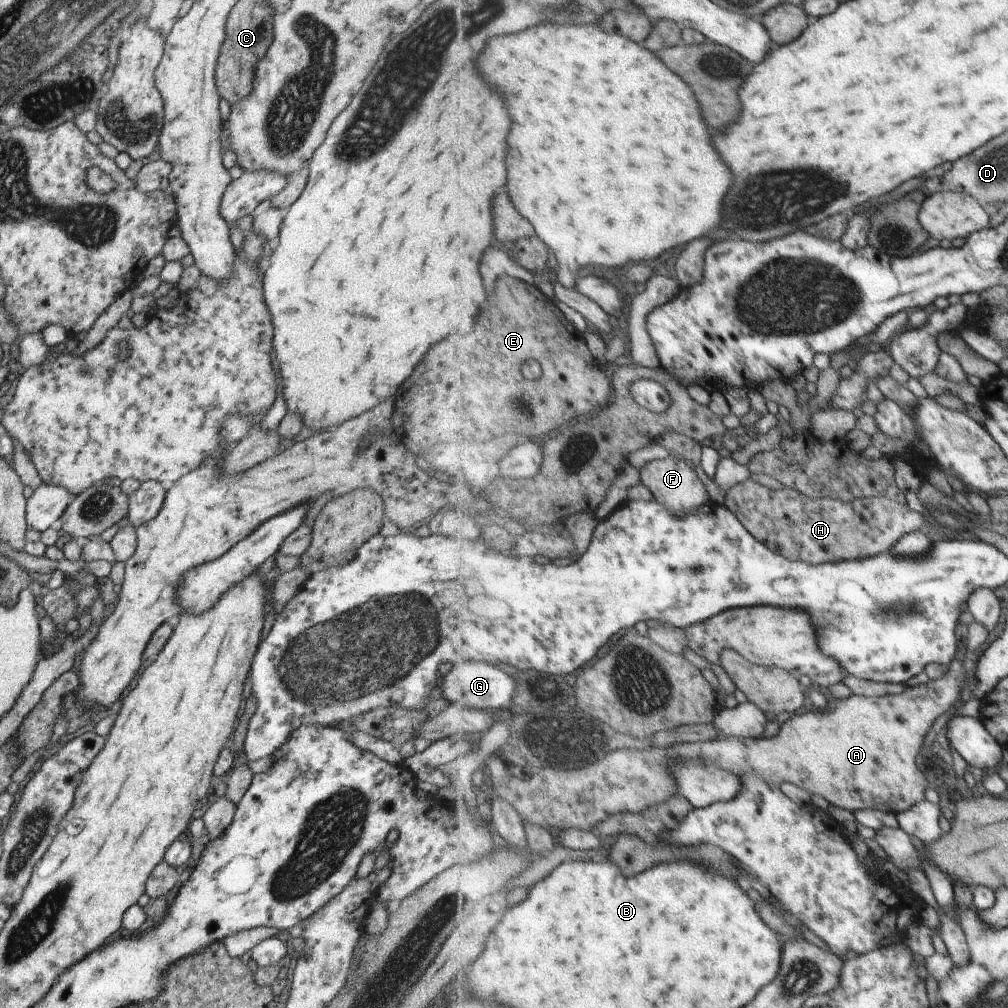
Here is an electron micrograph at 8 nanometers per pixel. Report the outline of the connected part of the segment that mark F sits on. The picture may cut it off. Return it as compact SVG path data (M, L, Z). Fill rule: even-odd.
M671 455L666 459L652 461L641 468L641 474L642 483L652 492L655 500L668 504L676 516L698 514L711 503L704 480L684 458Z

